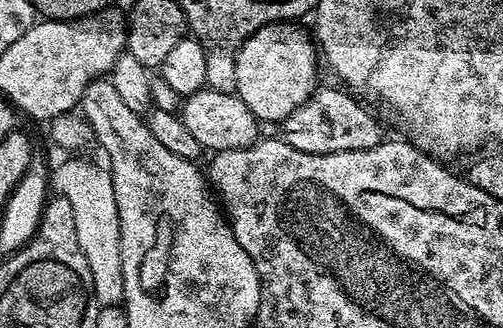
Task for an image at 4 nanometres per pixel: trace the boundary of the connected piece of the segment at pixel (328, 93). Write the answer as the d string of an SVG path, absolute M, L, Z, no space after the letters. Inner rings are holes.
M321 86L298 109L294 109L294 113L287 115L282 121L284 142L294 145L294 149L302 149L302 153L315 155L374 149L374 145L385 142L383 125L363 107L365 104L355 94L336 87Z

